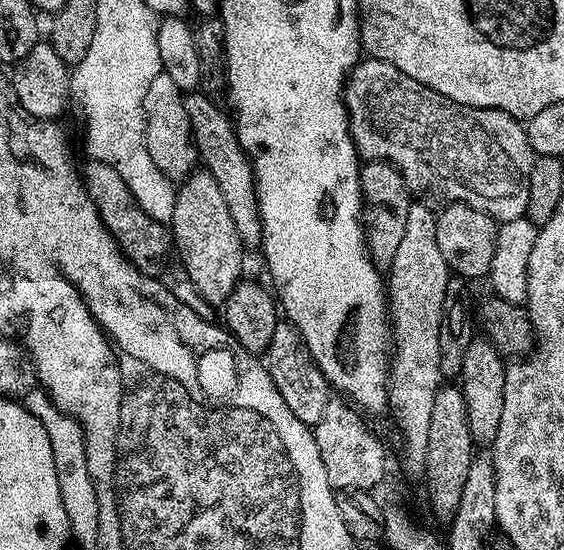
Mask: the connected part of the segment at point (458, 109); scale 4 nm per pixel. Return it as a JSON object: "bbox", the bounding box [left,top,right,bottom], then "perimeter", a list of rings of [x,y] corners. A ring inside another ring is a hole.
{"bbox":[344,57,534,223],"perimeter":[[[373,57],[361,60],[348,74],[348,80],[344,82],[344,106],[348,112],[348,126],[350,127],[350,135],[356,144],[356,152],[364,161],[391,161],[392,166],[400,172],[404,184],[413,194],[424,193],[429,189],[430,192],[445,197],[443,199],[445,202],[461,201],[470,207],[481,209],[483,213],[489,213],[493,221],[497,223],[518,219],[527,214],[528,200],[530,199],[530,167],[534,160],[534,154],[530,147],[527,128],[506,111],[454,103],[454,99],[446,99],[446,95],[438,95],[438,91],[430,91],[430,87],[418,83],[418,79],[410,79],[410,75],[402,75],[402,71],[398,71],[398,67]]]}

